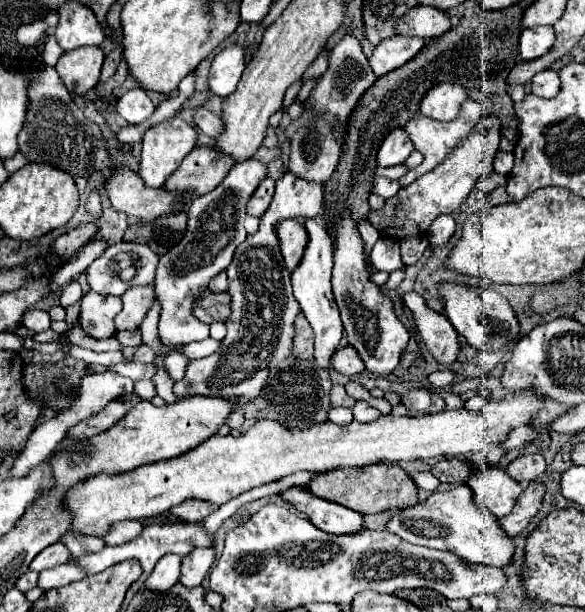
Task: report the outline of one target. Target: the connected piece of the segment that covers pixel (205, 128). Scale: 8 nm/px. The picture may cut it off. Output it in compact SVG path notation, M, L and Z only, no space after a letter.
M198 108L194 114L194 126L208 136L218 136L222 132L222 120L206 108Z

